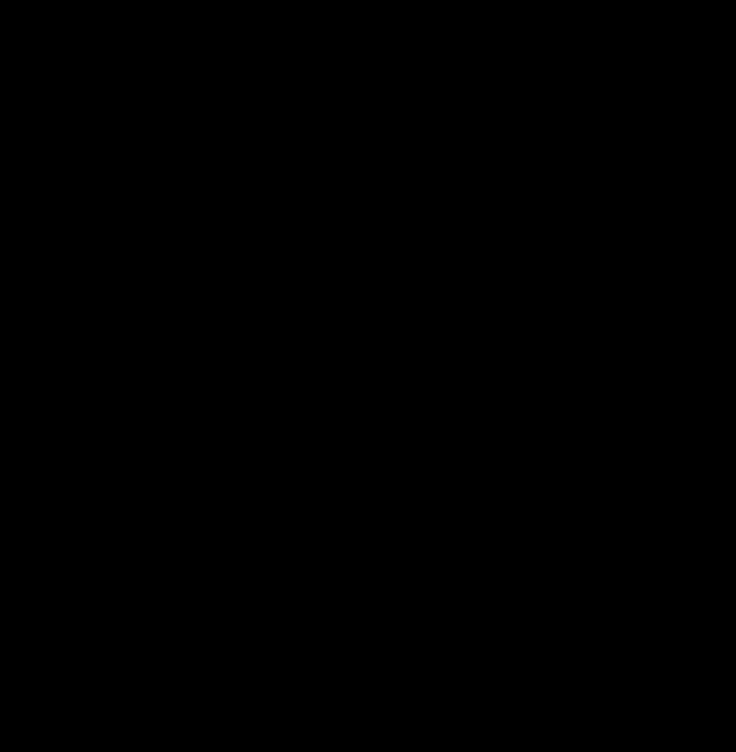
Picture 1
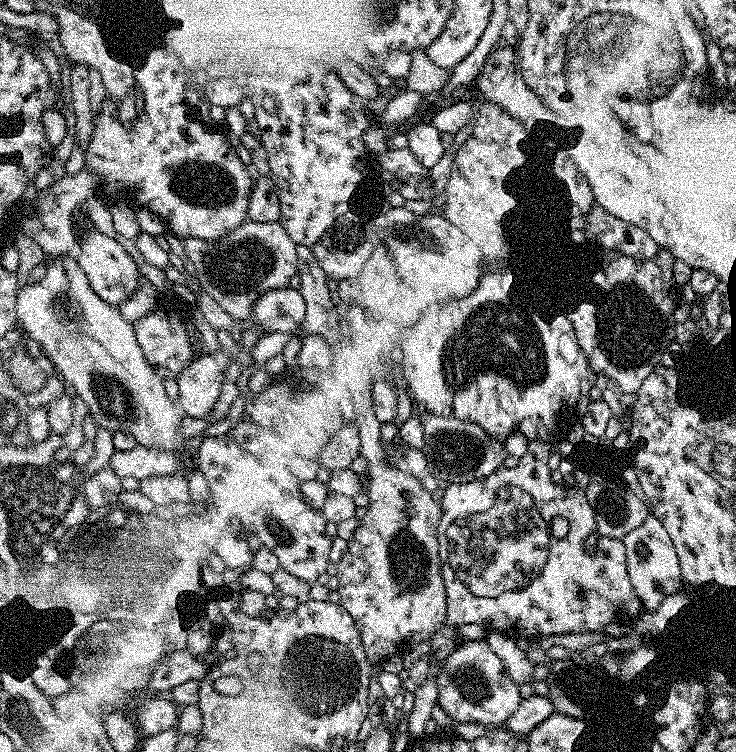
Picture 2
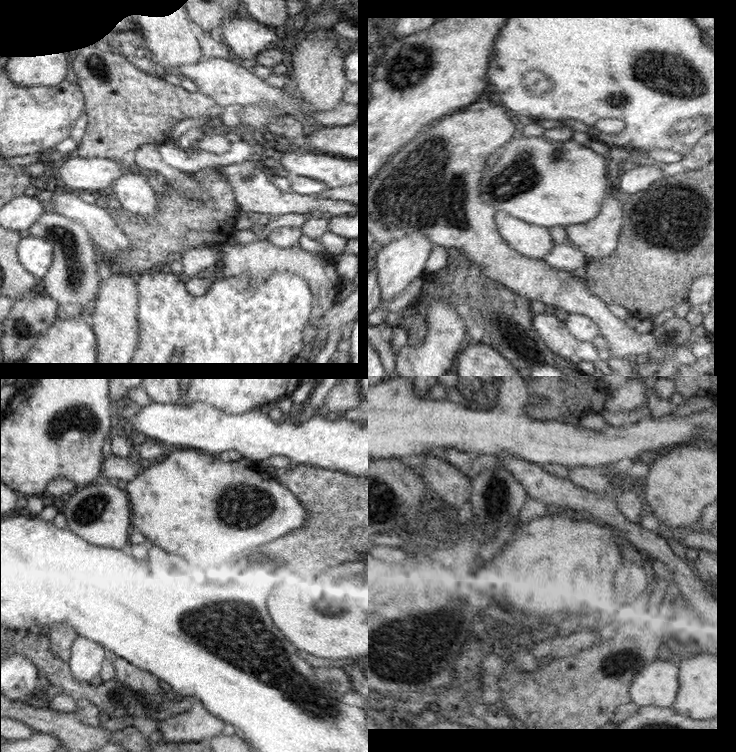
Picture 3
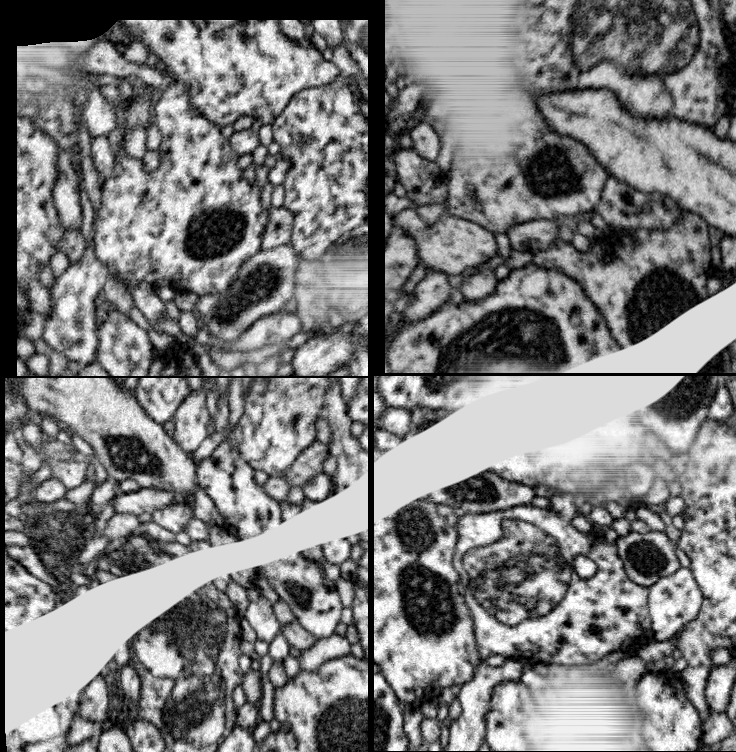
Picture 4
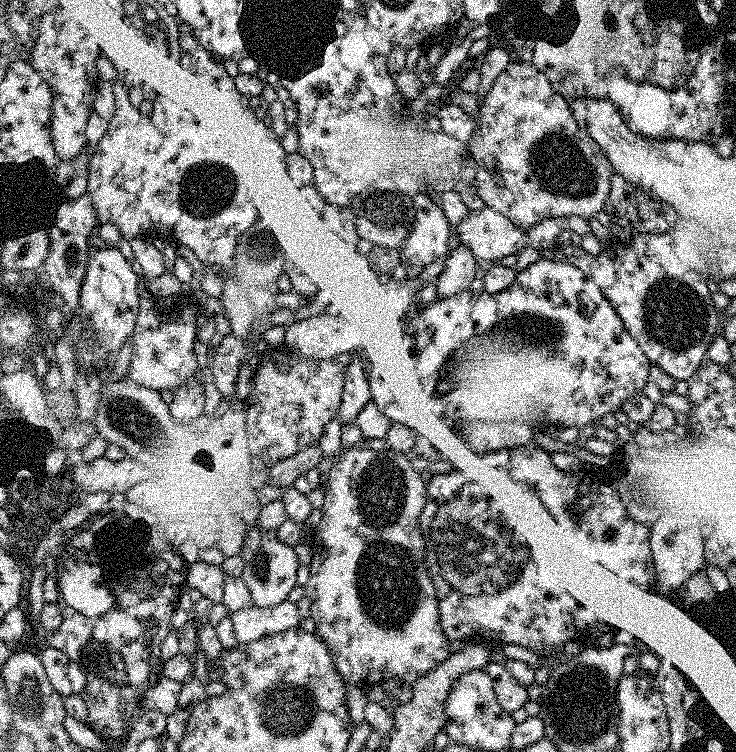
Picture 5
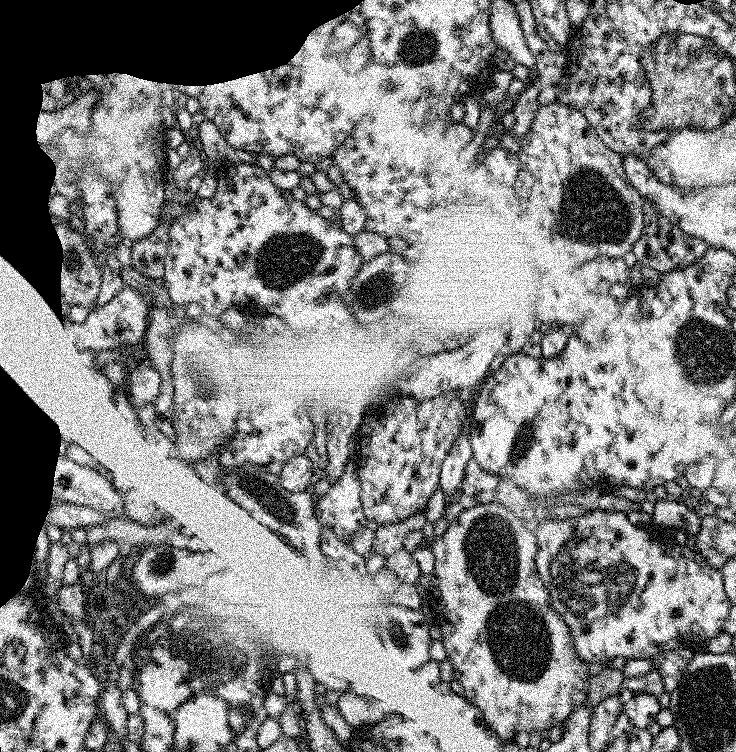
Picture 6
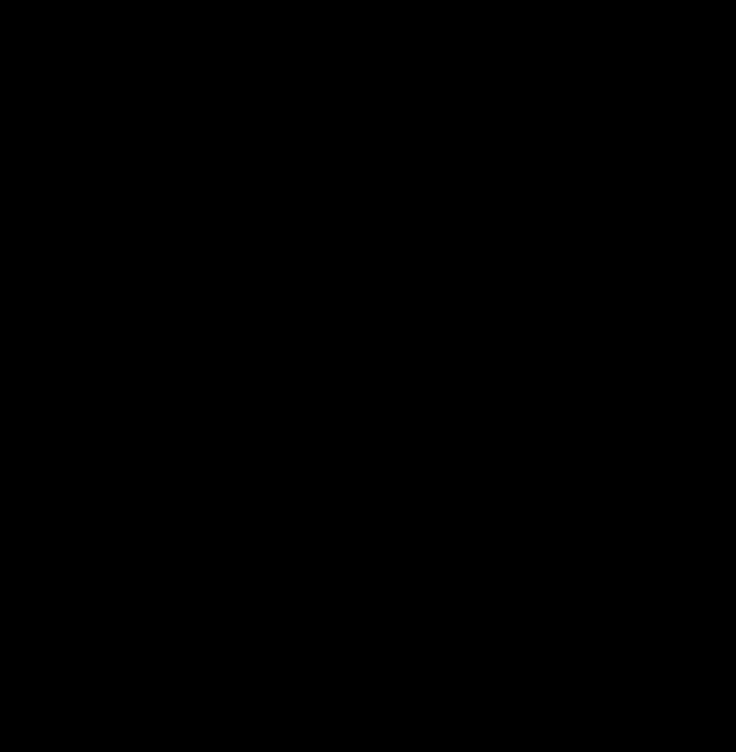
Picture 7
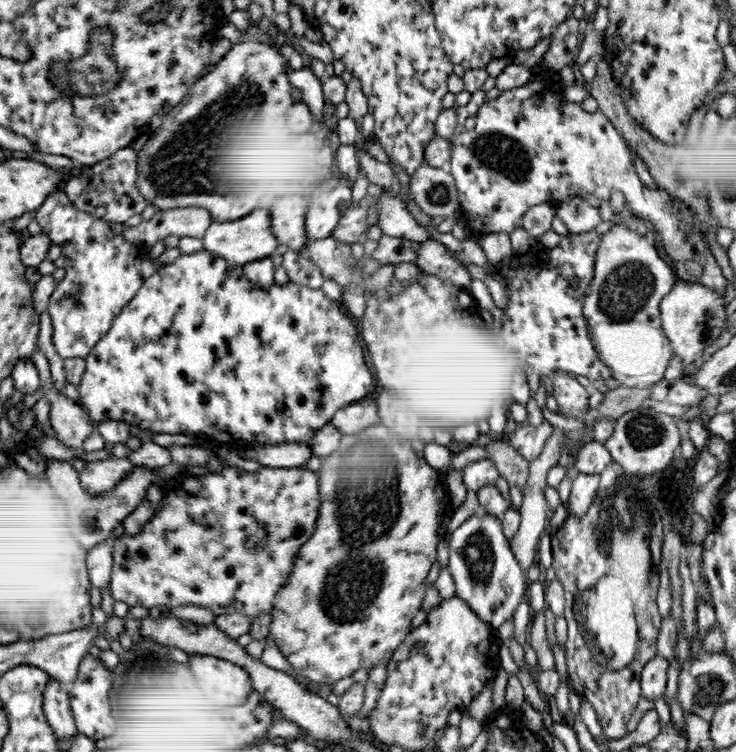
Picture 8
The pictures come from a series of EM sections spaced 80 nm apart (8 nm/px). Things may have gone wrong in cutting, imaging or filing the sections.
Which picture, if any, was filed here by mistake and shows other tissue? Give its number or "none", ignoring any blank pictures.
3

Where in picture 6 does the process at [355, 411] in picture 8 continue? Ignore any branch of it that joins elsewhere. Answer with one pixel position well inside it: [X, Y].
[482, 487]

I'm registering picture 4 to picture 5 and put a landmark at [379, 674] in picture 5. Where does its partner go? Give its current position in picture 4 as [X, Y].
[433, 690]

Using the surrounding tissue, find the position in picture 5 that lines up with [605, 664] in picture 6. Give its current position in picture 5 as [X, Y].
[478, 637]

